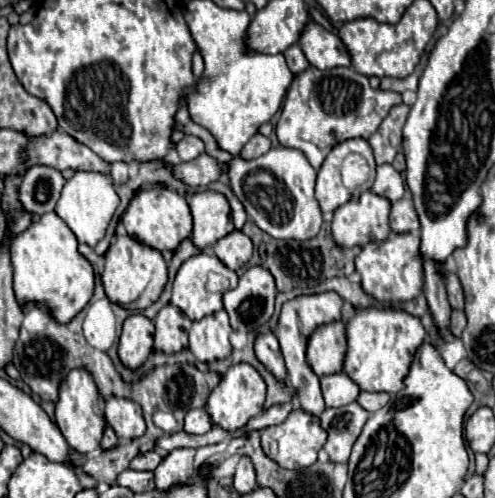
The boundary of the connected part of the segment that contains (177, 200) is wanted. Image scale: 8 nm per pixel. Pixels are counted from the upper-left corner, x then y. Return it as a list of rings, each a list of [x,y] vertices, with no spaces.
[[[151,189],[151,191],[143,191],[137,193],[125,215],[123,215],[123,225],[127,229],[127,235],[137,239],[143,245],[149,245],[157,251],[173,251],[183,239],[187,239],[191,235],[191,211],[189,205],[185,203],[185,199],[181,195],[177,195],[171,189]]]

